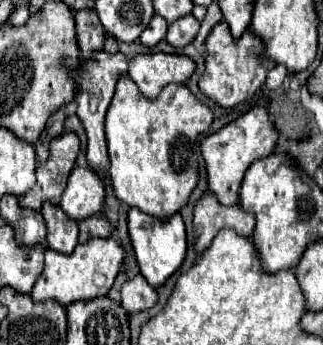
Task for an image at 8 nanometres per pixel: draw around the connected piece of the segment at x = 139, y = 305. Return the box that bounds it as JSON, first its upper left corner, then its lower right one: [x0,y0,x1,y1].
[121,274,157,314]

